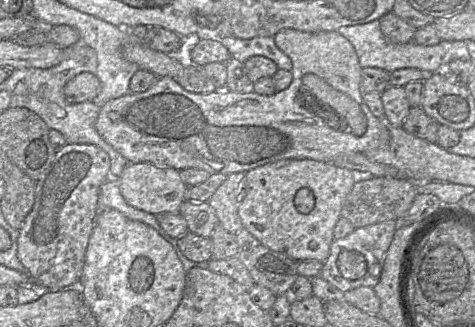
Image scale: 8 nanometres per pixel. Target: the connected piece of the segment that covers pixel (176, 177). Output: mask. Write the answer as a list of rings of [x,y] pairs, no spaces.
[[[128,163],[118,178],[118,183],[121,195],[127,204],[153,215],[177,213],[184,202],[187,188],[178,170],[150,163]]]

